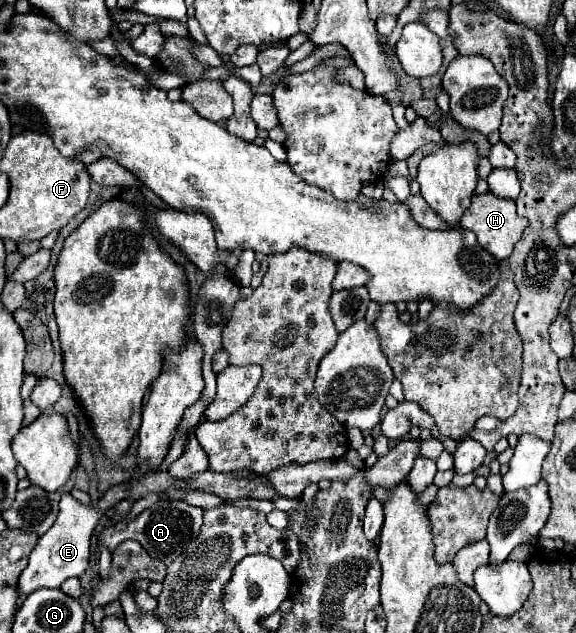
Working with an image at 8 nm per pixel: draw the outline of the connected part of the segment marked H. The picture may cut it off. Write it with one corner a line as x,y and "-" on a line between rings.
491,192
481,194
481,196
473,196
473,202
471,202
469,210
463,214
463,218
461,218
459,224
461,224
463,228
475,232
477,242
479,242
489,254
493,254
497,260
509,258
515,242
521,238
523,230
529,226
529,222
517,214
513,200
497,198
497,196
491,194

